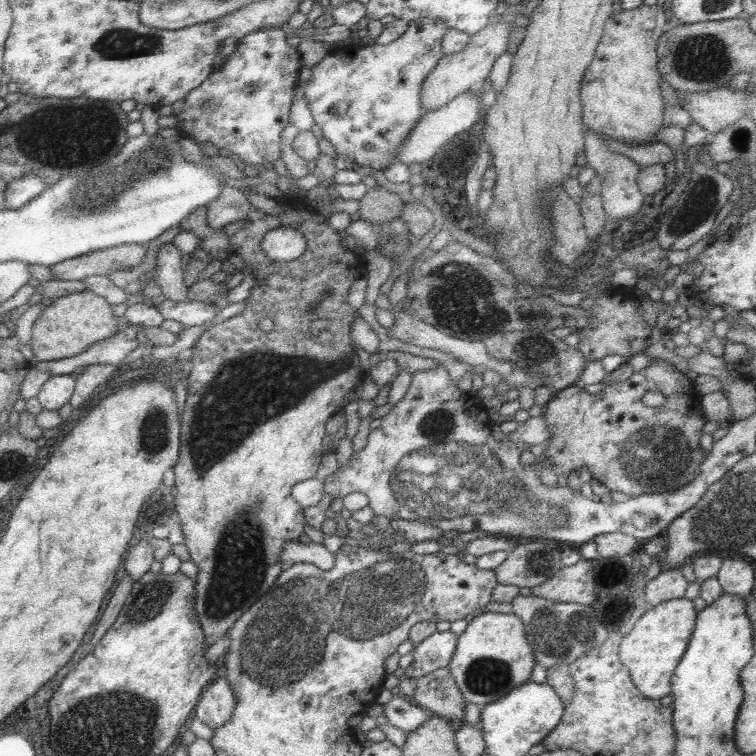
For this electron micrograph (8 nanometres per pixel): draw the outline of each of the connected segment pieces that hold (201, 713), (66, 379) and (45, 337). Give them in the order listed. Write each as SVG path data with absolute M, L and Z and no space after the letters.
M217 677L201 694L194 711L202 723L216 730L230 720L235 706L236 696L229 681L224 677Z
M52 375L36 397L44 409L59 410L71 399L75 384L75 375Z
M88 289L53 299L33 324L31 347L38 361L73 357L91 344L114 336L122 329L123 319L112 313L112 307L103 296Z

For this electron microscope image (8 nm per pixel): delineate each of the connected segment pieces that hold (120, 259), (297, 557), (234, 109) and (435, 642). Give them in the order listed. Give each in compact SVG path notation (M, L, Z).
M124 244L106 250L83 254L52 265L53 278L82 280L89 276L109 276L112 271L126 270L140 264L147 250L146 245Z
M294 539L286 543L282 549L280 564L283 570L286 570L298 563L315 564L323 571L328 571L335 565L335 558L323 543L302 543Z
M264 28L264 30L250 32L250 34L243 36L243 38L238 41L236 50L223 61L221 66L215 68L205 80L201 82L201 85L197 86L198 88L194 88L186 98L182 98L181 101L174 102L171 105L174 111L173 116L175 116L179 122L175 126L179 134L198 142L198 144L208 142L208 144L212 144L212 146L216 146L218 149L226 148L232 155L237 156L241 161L248 164L263 164L268 166L273 160L280 158L281 132L284 130L284 127L289 124L289 114L294 100L294 90L299 84L299 72L302 68L301 52L297 46L288 44L288 40L286 40L287 34L288 32L284 32L279 28Z
M437 630L413 648L413 660L406 675L418 678L433 670L448 666L453 657L459 635Z

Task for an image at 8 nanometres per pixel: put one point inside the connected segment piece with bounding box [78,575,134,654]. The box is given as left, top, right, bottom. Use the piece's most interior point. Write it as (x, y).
(107, 619)

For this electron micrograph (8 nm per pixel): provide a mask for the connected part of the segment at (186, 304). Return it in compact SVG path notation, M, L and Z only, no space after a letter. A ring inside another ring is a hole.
M166 297L158 300L157 309L166 320L177 320L186 328L200 326L216 316L216 305L200 301L173 301Z

